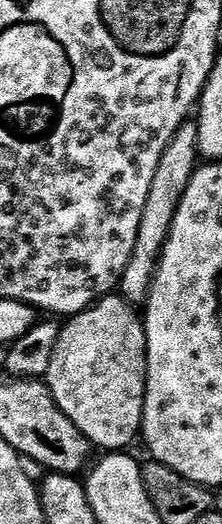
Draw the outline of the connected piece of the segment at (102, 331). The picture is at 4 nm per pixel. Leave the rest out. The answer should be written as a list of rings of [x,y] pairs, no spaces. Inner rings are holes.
[[[109,295],[100,298],[95,305],[90,309],[85,309],[84,312],[76,314],[61,328],[60,338],[54,347],[54,355],[50,359],[50,367],[46,374],[46,384],[48,386],[49,395],[53,399],[53,403],[57,409],[64,413],[67,420],[77,429],[78,433],[88,441],[89,445],[102,449],[101,451],[124,451],[128,448],[127,445],[132,440],[137,440],[140,432],[140,420],[144,418],[144,384],[146,383],[146,375],[148,374],[148,354],[144,352],[144,326],[141,318],[132,309],[123,296]]]

